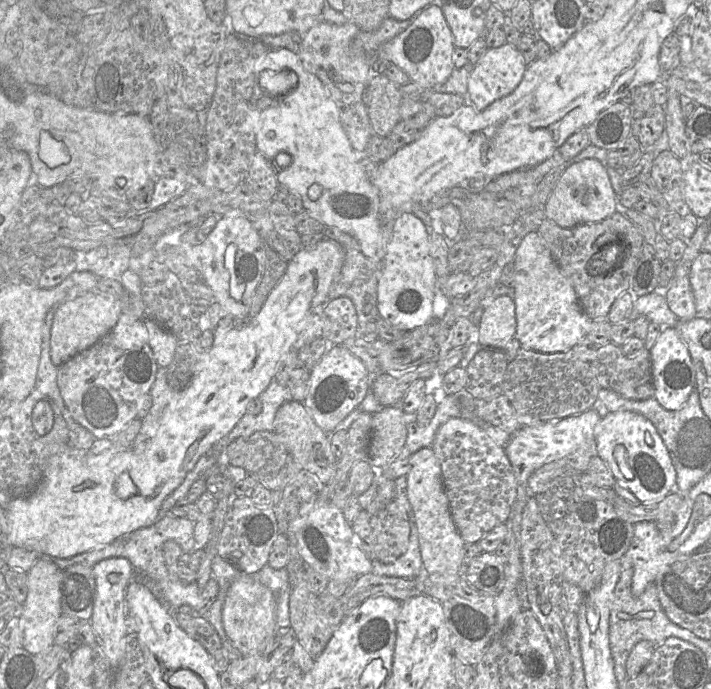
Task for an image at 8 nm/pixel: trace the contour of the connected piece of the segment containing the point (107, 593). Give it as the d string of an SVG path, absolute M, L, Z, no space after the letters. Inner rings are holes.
M108 558L93 566L93 574L96 581L96 597L89 620L95 638L93 649L100 652L110 666L118 667L126 650L124 598L129 584L139 580L137 575L140 573L125 558Z

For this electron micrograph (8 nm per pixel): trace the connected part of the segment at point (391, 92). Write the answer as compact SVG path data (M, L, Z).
M384 74L370 79L365 90L364 102L373 134L387 136L400 121L401 99L399 86Z

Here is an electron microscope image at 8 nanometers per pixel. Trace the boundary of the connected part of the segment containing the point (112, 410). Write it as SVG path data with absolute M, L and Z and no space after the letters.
M122 312L115 326L90 348L59 366L57 384L73 419L96 439L113 437L138 417L159 365L150 347L143 318Z

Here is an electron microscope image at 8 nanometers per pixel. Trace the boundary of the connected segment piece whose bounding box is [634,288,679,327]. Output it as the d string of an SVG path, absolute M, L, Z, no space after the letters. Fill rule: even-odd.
M658 288L650 294L635 297L634 312L635 315L643 315L663 327L675 327L679 321L670 310L663 292Z

